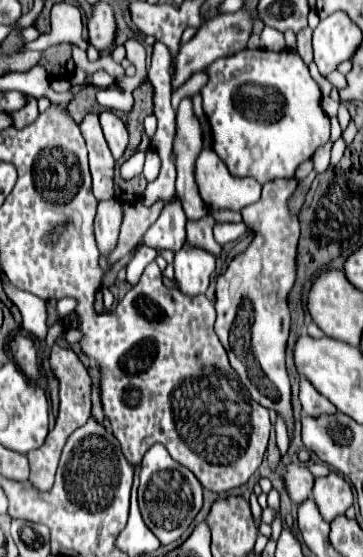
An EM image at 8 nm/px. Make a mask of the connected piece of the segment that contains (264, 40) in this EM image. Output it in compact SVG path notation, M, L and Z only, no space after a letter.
M263 28L263 32L261 32L261 46L267 48L267 50L283 50L285 48L283 32L279 32L275 28Z

